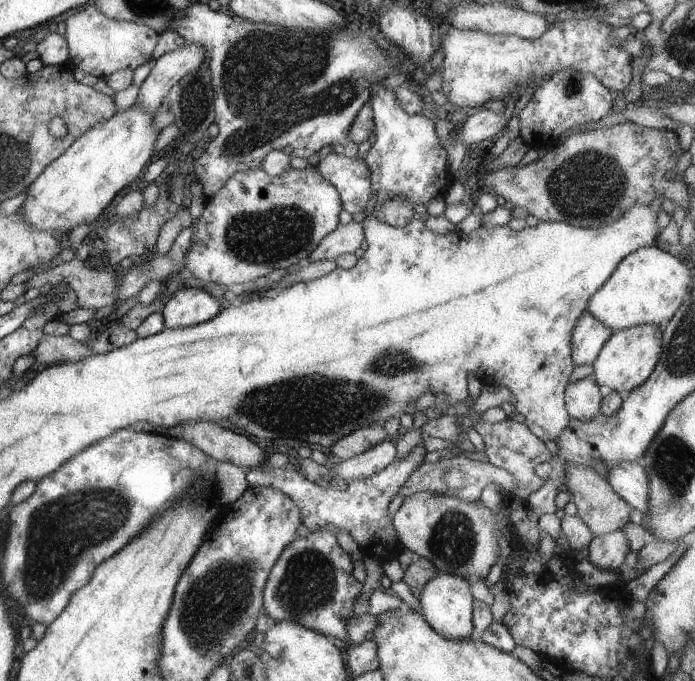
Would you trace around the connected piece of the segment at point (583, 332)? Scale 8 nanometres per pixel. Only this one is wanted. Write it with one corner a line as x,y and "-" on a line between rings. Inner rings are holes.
584,312
579,318
574,332
574,364
576,366
584,366
584,364
593,364
598,358
604,342
614,334
612,328
608,328
594,318
590,312

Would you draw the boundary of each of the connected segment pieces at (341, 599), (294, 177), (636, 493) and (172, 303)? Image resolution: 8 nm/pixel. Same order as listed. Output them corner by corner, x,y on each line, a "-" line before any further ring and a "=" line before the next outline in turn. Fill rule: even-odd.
324,529
311,531
307,538
300,537
290,543
278,562
272,567
268,577
267,590
264,591
264,612
271,619
270,624
280,621
294,621
304,628
322,633
324,636
333,636
338,642
348,646
352,640
348,637
346,624
352,618
352,606
362,592
362,583
352,576
351,556
339,544
334,533
=
311,165
302,170
290,168
281,176
269,176
261,168
236,172
215,196
206,198
201,216
192,222
194,239
184,260
185,275
228,287
252,283
261,277
298,266
335,231
342,206
342,196
336,186
324,180
318,168
=
639,462
616,464
609,468
606,480
615,492
635,510
646,514
650,507
651,485
646,470
=
179,286
171,294
161,311
167,329
209,322
223,311
220,300
202,288

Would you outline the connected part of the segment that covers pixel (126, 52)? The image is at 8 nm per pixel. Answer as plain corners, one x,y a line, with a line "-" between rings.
92,4
72,14
64,24
70,60
82,72
105,81
115,72
127,68
134,71
142,64
150,60
155,61
162,55
173,52
176,48
183,48
187,44
187,41
176,32
166,31
158,34
148,26
107,18

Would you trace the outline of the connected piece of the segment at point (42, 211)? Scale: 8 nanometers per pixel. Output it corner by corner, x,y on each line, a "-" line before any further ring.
132,104
128,110
116,112
115,116
108,120
100,120
99,124
84,132
80,139
68,148
64,155
55,161
43,172
26,191
26,200
19,208
24,212
26,220
30,224
36,224
36,228
43,230
56,230
56,232
68,232
76,228
78,224
92,224
102,216
102,212
108,208
108,204
130,184
136,180
136,176
144,170
146,162
152,156
152,148
158,136
158,130
154,124
156,114
148,114
140,110
136,104

